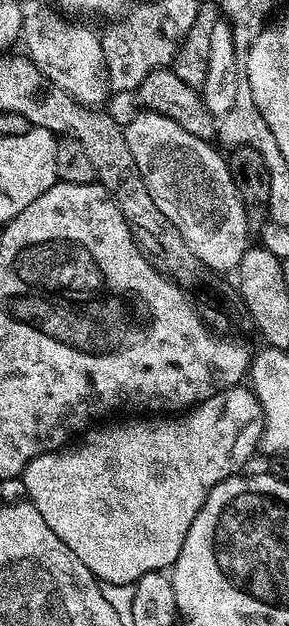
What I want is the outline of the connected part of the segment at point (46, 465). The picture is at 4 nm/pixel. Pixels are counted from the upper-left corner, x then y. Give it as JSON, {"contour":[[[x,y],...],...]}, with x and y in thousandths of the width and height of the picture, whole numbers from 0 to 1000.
{"contour":[[[813,618],[803,621],[779,621],[779,625],[772,625],[768,628],[744,628],[734,637],[699,641],[692,645],[640,655],[640,658],[633,658],[626,663],[491,663],[474,669],[450,671],[464,673],[436,673],[426,676],[426,679],[356,677],[349,682],[315,682],[294,687],[294,690],[287,690],[280,696],[273,696],[253,708],[232,708],[208,717],[183,717],[176,724],[156,724],[152,727],[138,727],[125,733],[111,733],[111,740],[97,740],[97,746],[87,749],[87,752],[80,752],[69,764],[69,773],[76,773],[83,780],[90,780],[87,792],[125,810],[125,816],[138,816],[138,823],[152,827],[152,835],[166,835],[166,842],[180,842],[180,848],[194,848],[194,861],[218,864],[235,874],[235,880],[249,880],[249,887],[263,887],[263,893],[277,893],[277,899],[291,899],[304,906],[304,912],[318,912],[318,919],[325,922],[336,922],[343,930],[370,928],[374,931],[388,931],[391,935],[460,935],[467,928],[478,928],[498,919],[512,919],[516,915],[543,915],[550,912],[574,912],[585,911],[592,904],[599,904],[602,896],[623,887],[623,874],[630,872],[637,861],[651,855],[651,842],[664,842],[664,829],[678,829],[678,823],[692,816],[692,810],[706,810],[706,804],[720,797],[720,791],[730,788],[730,784],[740,783],[740,780],[747,780],[758,772],[765,772],[768,768],[785,768],[792,762],[834,757],[841,751],[848,751],[837,748],[848,746],[851,735],[858,735],[862,730],[875,727],[879,716],[886,719],[896,716],[900,700],[913,690],[913,679],[907,674],[907,650],[903,647],[896,647],[893,637],[879,631],[879,623],[862,618]]]}

